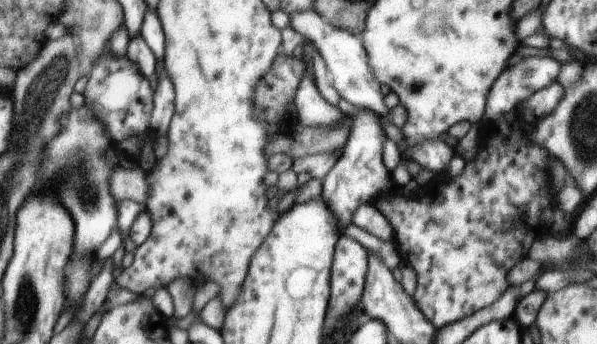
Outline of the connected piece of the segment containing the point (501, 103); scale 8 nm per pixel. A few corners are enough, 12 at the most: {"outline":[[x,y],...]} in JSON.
{"outline":[[524,58],[507,67],[482,120],[499,120],[517,100],[555,83],[560,64]]}

